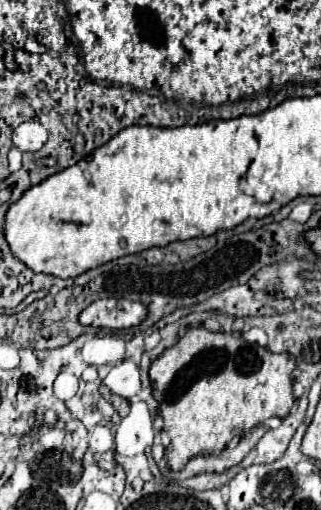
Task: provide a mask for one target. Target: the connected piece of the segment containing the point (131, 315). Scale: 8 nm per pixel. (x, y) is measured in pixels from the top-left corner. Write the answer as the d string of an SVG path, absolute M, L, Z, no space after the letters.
M98 299L80 313L80 323L104 329L128 329L144 321L146 307L128 299Z

